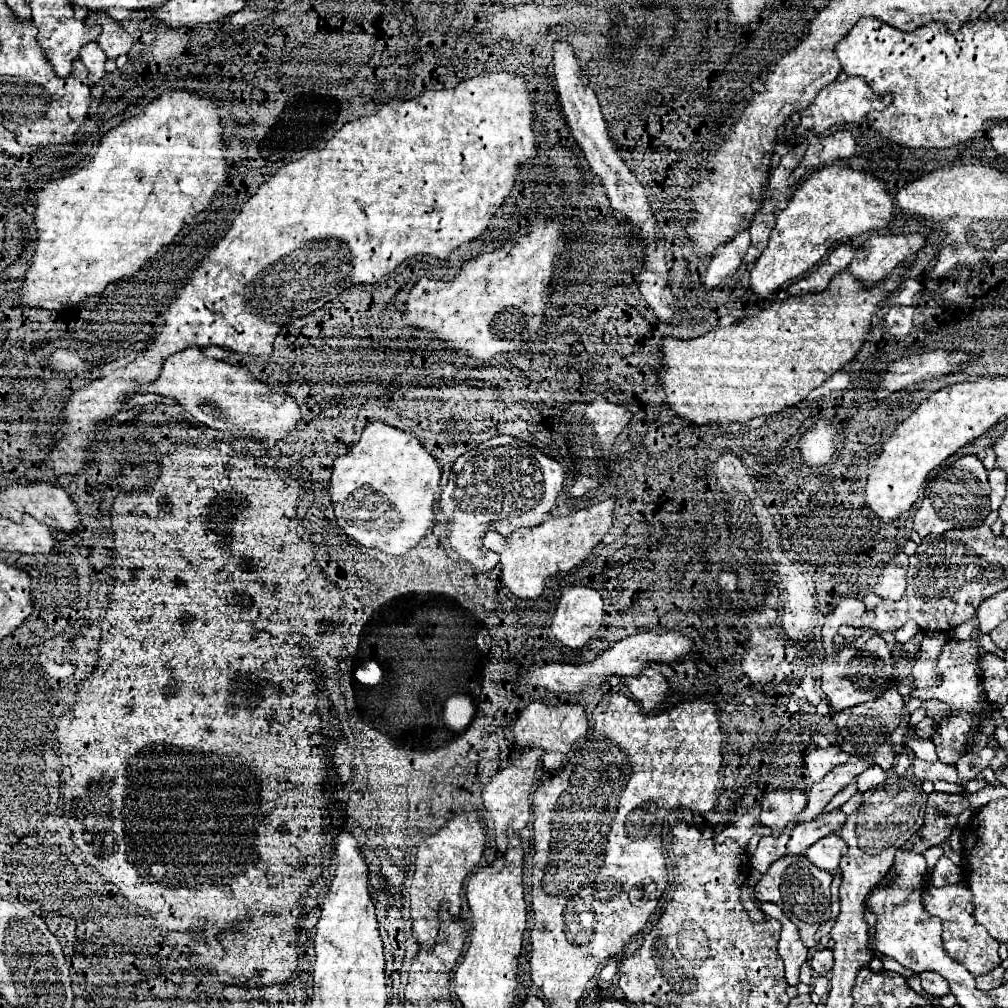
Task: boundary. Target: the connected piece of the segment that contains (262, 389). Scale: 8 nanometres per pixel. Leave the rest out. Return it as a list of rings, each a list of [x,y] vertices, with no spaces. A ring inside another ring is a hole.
[[[189,346],[165,360],[159,374],[159,396],[179,400],[189,414],[205,420],[209,428],[223,430],[239,440],[251,438],[269,446],[293,434],[303,420],[301,408],[285,388],[263,384],[241,366],[207,358],[197,346]]]

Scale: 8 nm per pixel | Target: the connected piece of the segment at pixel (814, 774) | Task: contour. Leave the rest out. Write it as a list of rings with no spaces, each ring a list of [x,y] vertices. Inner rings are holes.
[[[831,745],[826,749],[813,748],[813,752],[805,756],[805,794],[809,792],[813,782],[819,782],[829,770],[846,763],[847,760],[849,754],[845,754],[840,746]]]

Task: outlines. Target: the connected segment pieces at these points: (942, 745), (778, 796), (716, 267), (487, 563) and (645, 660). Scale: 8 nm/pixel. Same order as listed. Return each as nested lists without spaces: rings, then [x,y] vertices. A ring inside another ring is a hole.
[[[951,712],[951,716],[939,722],[937,734],[933,736],[933,744],[937,748],[937,756],[943,764],[955,766],[957,760],[967,752],[965,744],[975,730],[979,730],[981,718],[977,714],[967,712]]]
[[[775,790],[763,796],[761,822],[771,828],[771,836],[777,838],[783,828],[797,822],[797,814],[807,806],[807,796],[797,790]]]
[[[741,232],[729,244],[725,244],[725,248],[717,250],[717,256],[711,258],[711,262],[707,266],[707,274],[703,278],[705,290],[717,288],[727,276],[737,272],[737,268],[741,266],[743,258],[745,258],[749,244],[751,244],[749,232]]]
[[[447,512],[449,516],[449,542],[451,548],[469,564],[477,568],[493,568],[497,554],[483,546],[483,536],[489,532],[481,512]]]
[[[639,632],[635,636],[627,636],[623,640],[619,640],[613,648],[609,648],[607,652],[603,652],[601,656],[597,656],[591,664],[547,664],[543,668],[537,668],[533,672],[529,672],[527,676],[523,676],[519,680],[519,684],[525,684],[527,680],[533,680],[533,686],[541,686],[547,688],[551,692],[581,692],[581,688],[589,688],[589,686],[597,686],[603,684],[609,676],[637,676],[643,668],[647,668],[653,662],[675,662],[679,658],[683,658],[685,654],[689,654],[693,648],[693,642],[685,636],[681,636],[679,632],[663,632],[663,634],[653,634],[653,632]]]

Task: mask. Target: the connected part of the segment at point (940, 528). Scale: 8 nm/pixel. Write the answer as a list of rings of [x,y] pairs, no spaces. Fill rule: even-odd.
[[[967,454],[949,466],[937,466],[929,474],[929,480],[925,482],[921,506],[913,516],[913,530],[921,538],[925,538],[931,532],[941,534],[953,528],[973,528],[973,526],[981,526],[989,512],[991,506],[989,506],[987,470],[977,456]]]

